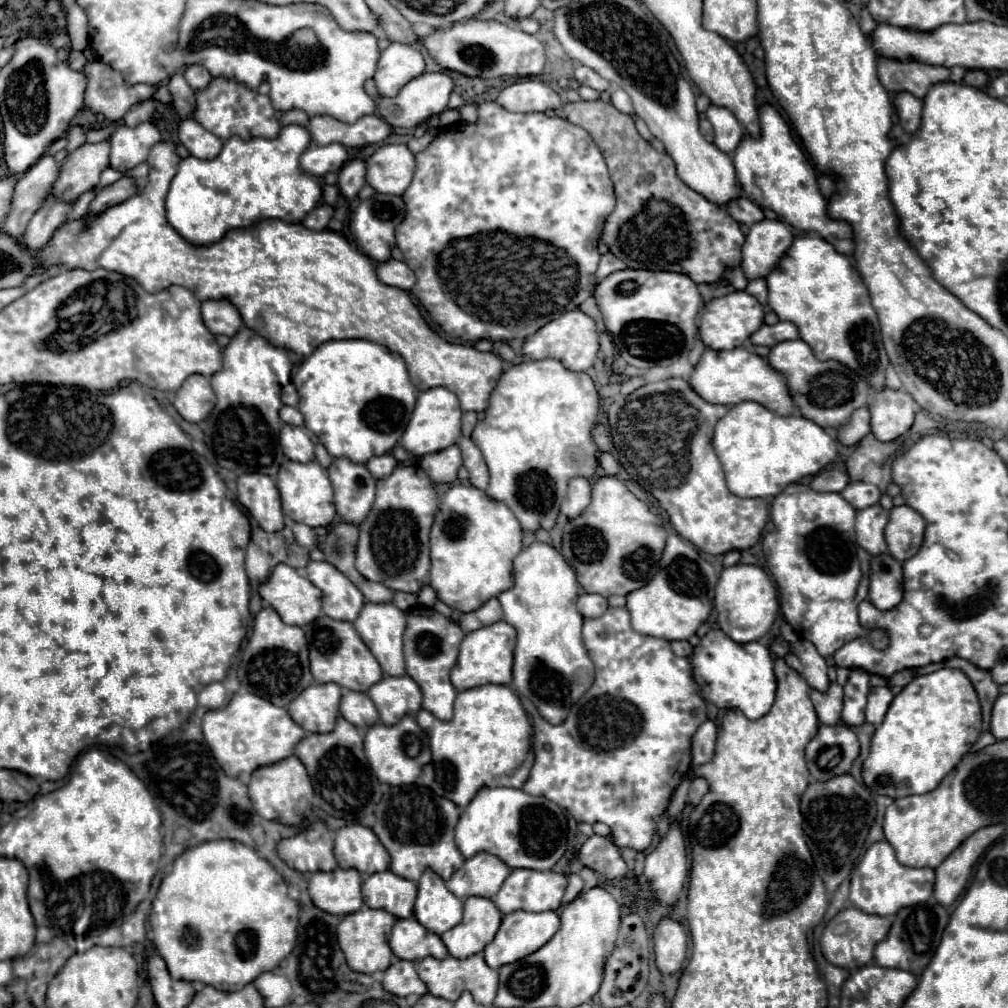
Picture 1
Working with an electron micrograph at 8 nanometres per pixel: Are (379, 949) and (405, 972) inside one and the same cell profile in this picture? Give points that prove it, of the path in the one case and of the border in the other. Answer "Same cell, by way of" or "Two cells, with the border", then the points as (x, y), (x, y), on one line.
Two cells, with the border (382, 974), (384, 970), (387, 970), (389, 968), (389, 965), (391, 965), (392, 960), (394, 960), (395, 957)

